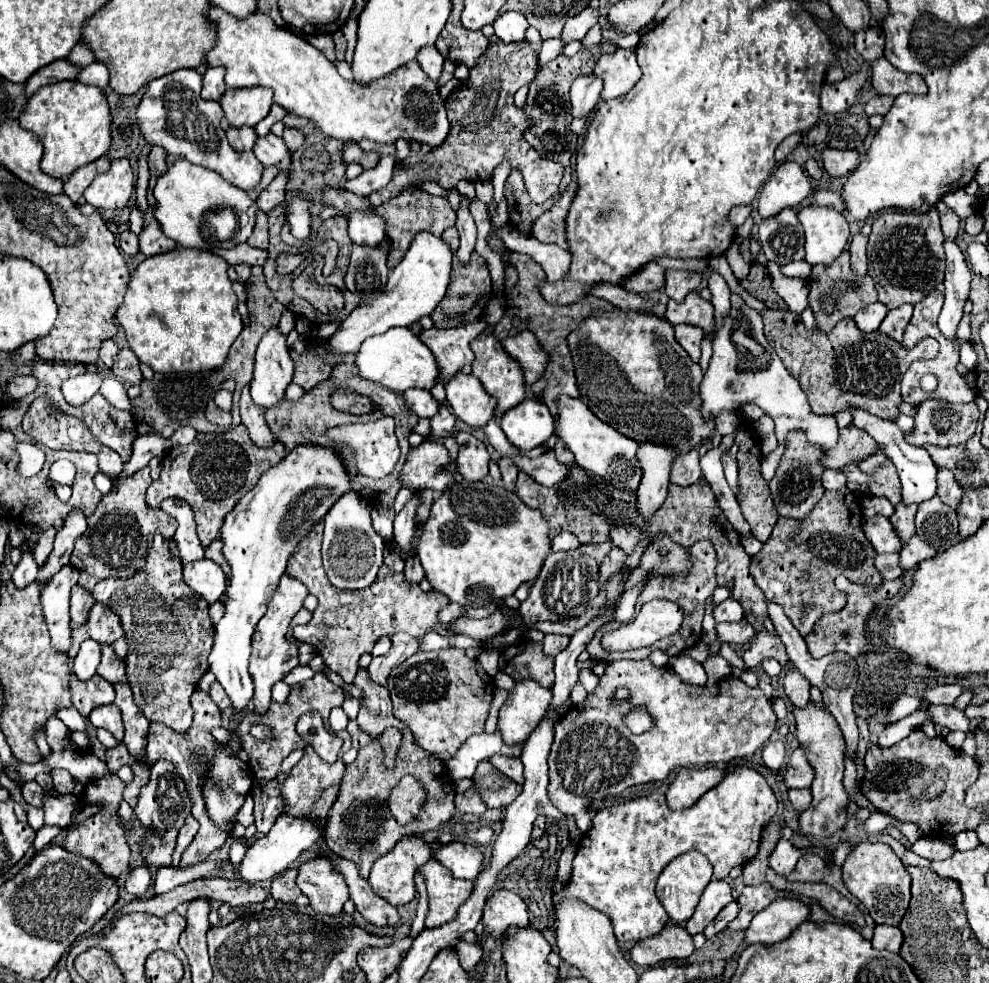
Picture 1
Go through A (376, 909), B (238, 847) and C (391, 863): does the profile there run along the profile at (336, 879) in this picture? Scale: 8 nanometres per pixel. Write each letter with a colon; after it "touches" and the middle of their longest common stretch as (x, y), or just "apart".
A: touches (337, 871)
B: apart
C: apart

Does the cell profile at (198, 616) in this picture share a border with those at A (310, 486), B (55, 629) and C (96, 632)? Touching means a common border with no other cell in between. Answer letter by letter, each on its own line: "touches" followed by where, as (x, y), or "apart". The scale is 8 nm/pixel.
A: touches (211, 648)
B: touches (68, 606)
C: touches (109, 609)

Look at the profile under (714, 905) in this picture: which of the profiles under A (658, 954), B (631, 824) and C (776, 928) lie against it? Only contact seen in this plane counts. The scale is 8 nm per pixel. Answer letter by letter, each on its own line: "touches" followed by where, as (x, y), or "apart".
A: touches (687, 931)
B: touches (720, 879)
C: apart

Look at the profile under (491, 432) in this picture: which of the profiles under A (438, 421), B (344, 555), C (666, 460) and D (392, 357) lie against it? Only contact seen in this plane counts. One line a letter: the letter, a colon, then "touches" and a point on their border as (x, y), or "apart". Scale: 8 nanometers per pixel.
A: apart
B: apart
C: apart
D: apart

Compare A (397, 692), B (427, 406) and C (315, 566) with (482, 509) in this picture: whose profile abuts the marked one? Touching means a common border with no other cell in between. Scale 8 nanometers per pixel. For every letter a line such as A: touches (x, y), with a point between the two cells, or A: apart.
A: apart
B: apart
C: touches (441, 593)

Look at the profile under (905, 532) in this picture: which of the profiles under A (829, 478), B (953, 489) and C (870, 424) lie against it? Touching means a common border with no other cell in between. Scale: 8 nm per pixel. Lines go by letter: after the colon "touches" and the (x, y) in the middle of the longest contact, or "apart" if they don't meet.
A: apart
B: apart
C: touches (908, 504)

